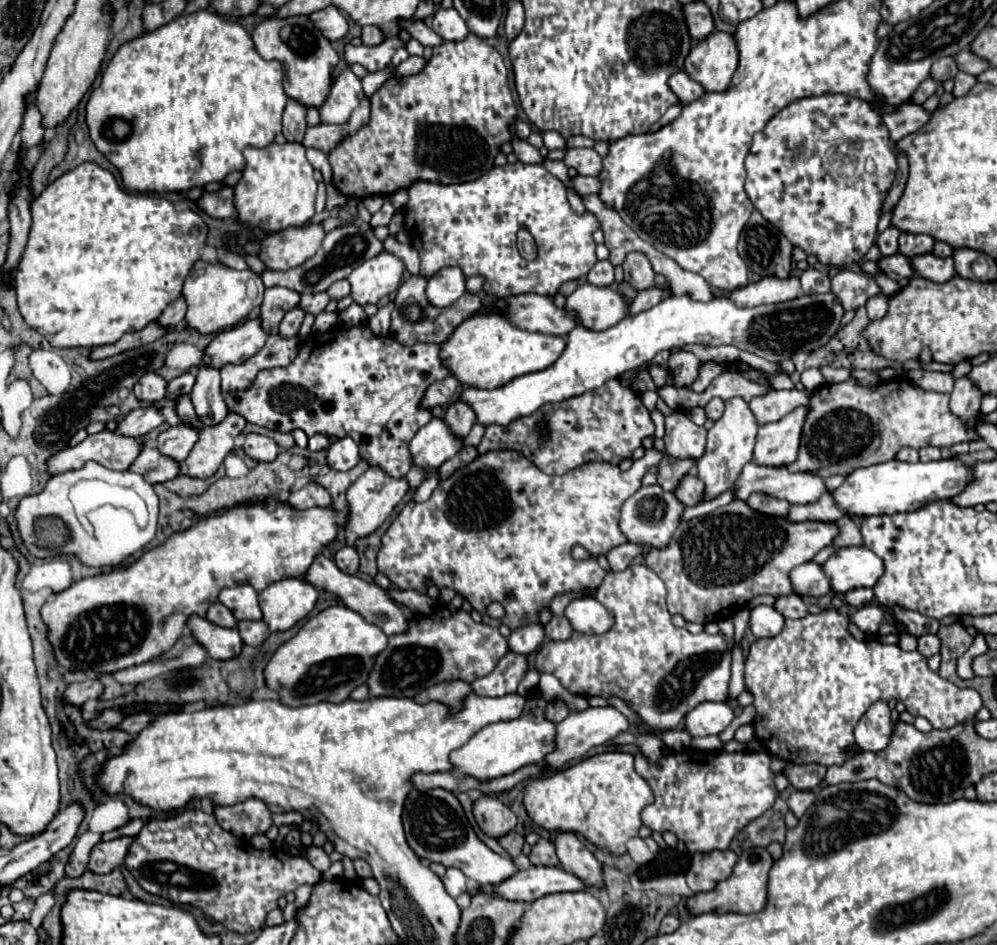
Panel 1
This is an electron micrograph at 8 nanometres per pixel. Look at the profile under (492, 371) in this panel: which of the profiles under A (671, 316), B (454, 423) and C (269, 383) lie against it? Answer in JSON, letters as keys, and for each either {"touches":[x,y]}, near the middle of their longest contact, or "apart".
{"A":{"touches":[519,375]},"B":"apart","C":{"touches":[440,361]}}

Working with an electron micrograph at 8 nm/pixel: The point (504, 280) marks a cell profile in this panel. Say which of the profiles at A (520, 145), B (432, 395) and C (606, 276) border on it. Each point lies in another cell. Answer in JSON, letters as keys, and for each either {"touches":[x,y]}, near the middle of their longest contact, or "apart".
{"A":{"touches":[529,163]},"B":"apart","C":{"touches":[590,270]}}

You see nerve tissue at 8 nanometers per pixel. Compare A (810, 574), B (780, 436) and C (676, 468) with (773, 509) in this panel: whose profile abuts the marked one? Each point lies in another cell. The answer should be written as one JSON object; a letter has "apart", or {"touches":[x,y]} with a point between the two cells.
{"A":"apart","B":"apart","C":"apart"}

